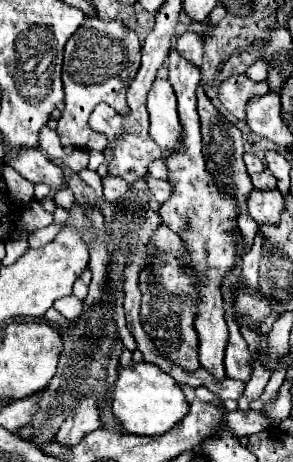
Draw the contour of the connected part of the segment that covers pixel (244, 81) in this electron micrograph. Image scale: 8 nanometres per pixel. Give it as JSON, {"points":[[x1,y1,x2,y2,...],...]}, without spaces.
{"points":[[246,74,240,76,230,76,220,84,218,88,218,98,226,106,230,114,234,114,238,120,244,120,244,104,254,96,254,94,266,94,268,84,266,82,252,82]]}

